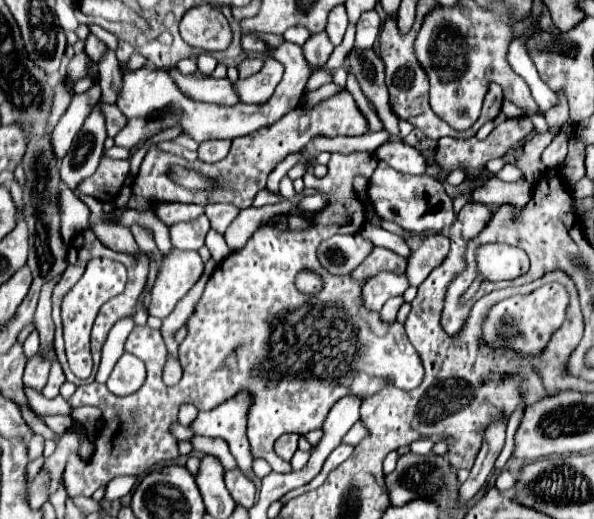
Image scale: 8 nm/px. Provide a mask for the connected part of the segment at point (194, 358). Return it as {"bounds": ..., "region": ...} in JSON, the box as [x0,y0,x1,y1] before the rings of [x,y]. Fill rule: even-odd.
{"bounds":[65,152,421,496],"region":[[[335,152],[335,154],[331,154],[331,160],[329,160],[329,164],[327,164],[327,166],[329,166],[329,174],[327,174],[325,178],[315,177],[312,171],[308,171],[303,176],[304,184],[307,185],[308,188],[321,190],[323,196],[325,196],[325,200],[327,200],[327,206],[317,214],[317,220],[311,222],[311,228],[309,228],[307,232],[279,232],[279,230],[275,230],[273,226],[259,226],[259,228],[253,232],[253,236],[249,238],[249,242],[247,242],[241,250],[231,252],[231,254],[221,262],[221,268],[215,268],[215,270],[213,270],[211,278],[209,278],[209,282],[207,282],[207,286],[205,286],[205,292],[203,292],[201,300],[195,304],[193,314],[191,314],[191,316],[187,318],[187,322],[185,322],[185,326],[187,326],[187,336],[185,336],[185,340],[183,340],[181,346],[179,346],[181,366],[183,366],[183,378],[181,378],[181,382],[179,382],[177,386],[168,387],[162,381],[161,370],[163,370],[163,366],[165,366],[165,362],[167,362],[167,348],[165,348],[165,342],[163,342],[161,334],[159,334],[157,330],[151,330],[151,328],[137,328],[137,326],[135,326],[133,332],[129,334],[127,342],[125,342],[125,350],[131,352],[131,354],[135,354],[137,358],[141,358],[141,360],[145,362],[147,372],[145,384],[143,384],[137,392],[133,392],[131,396],[115,396],[113,392],[107,390],[107,386],[103,386],[103,384],[99,384],[99,382],[91,382],[91,384],[85,384],[85,386],[79,386],[79,388],[77,388],[77,392],[69,398],[69,404],[71,404],[71,406],[87,406],[87,404],[89,404],[89,406],[101,408],[101,412],[103,412],[103,426],[101,426],[101,430],[97,432],[95,454],[93,454],[91,460],[83,460],[81,456],[69,456],[69,462],[67,462],[67,468],[65,468],[65,488],[67,488],[67,494],[69,494],[69,496],[93,496],[95,490],[99,490],[101,486],[105,486],[107,482],[111,482],[111,480],[117,478],[117,476],[141,476],[141,474],[145,474],[151,466],[155,466],[157,462],[171,462],[171,460],[175,460],[175,458],[179,456],[179,452],[177,452],[177,440],[169,434],[169,426],[171,426],[175,420],[178,422],[178,411],[181,404],[195,404],[199,410],[213,410],[215,406],[223,404],[227,398],[235,396],[235,394],[245,386],[245,390],[249,390],[249,392],[255,396],[255,402],[253,402],[253,406],[251,406],[251,410],[249,410],[249,424],[247,424],[247,438],[252,456],[254,459],[259,457],[265,458],[265,460],[269,462],[269,466],[273,468],[273,472],[283,472],[283,474],[285,474],[285,472],[291,472],[291,464],[285,462],[285,460],[281,460],[281,458],[273,452],[273,442],[275,442],[281,434],[285,434],[285,432],[297,432],[297,434],[299,434],[299,432],[309,432],[309,430],[321,428],[323,422],[325,422],[325,418],[327,418],[327,412],[331,410],[331,406],[333,406],[341,396],[345,396],[345,394],[355,394],[355,396],[359,396],[359,398],[365,398],[365,396],[369,396],[369,394],[381,390],[385,384],[395,384],[395,386],[399,386],[399,388],[403,388],[403,390],[411,390],[411,388],[419,386],[419,382],[421,382],[421,360],[419,360],[419,354],[415,352],[415,348],[411,346],[411,342],[407,340],[407,334],[405,334],[405,330],[403,330],[403,324],[399,324],[399,322],[395,322],[395,324],[391,324],[391,326],[389,326],[389,324],[381,324],[379,314],[367,314],[367,312],[363,310],[363,304],[361,304],[361,298],[359,298],[361,282],[351,282],[349,276],[333,276],[333,274],[329,274],[329,272],[319,264],[319,258],[317,258],[317,248],[319,248],[319,244],[321,244],[323,240],[331,238],[331,236],[337,234],[337,232],[355,234],[357,230],[361,230],[361,226],[363,226],[363,222],[365,222],[365,210],[363,210],[363,204],[361,204],[361,200],[357,198],[357,194],[355,194],[355,190],[353,190],[353,176],[355,176],[355,174],[363,174],[365,178],[369,178],[369,176],[373,174],[373,170],[375,170],[375,162],[377,162],[377,156],[371,154],[371,152],[351,152],[351,154]],[[305,268],[315,270],[315,272],[321,274],[323,280],[325,280],[325,288],[323,288],[317,296],[305,296],[305,294],[297,292],[297,288],[295,288],[295,284],[293,284],[295,274],[297,274],[299,270],[305,270]]]}

